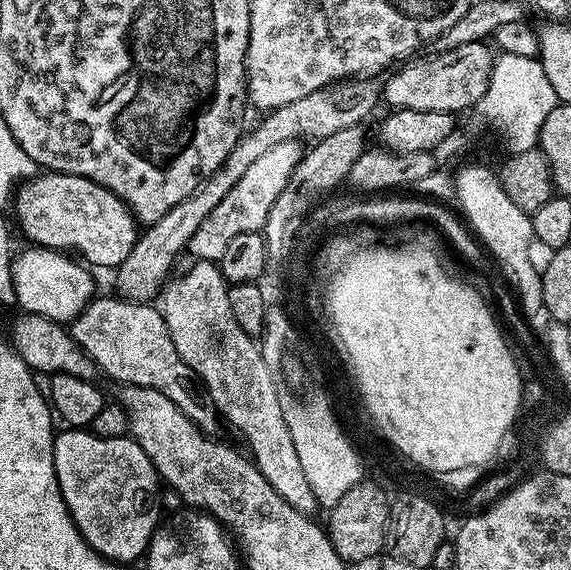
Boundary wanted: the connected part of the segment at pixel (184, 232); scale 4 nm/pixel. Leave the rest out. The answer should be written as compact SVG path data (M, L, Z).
M347 79L345 81L335 81L334 84L324 87L320 91L312 91L312 95L304 95L304 99L295 99L292 103L284 103L284 107L271 109L265 114L262 125L258 125L254 130L243 132L242 136L232 147L232 151L224 159L224 163L210 176L203 179L172 211L160 215L158 221L145 226L138 234L138 241L128 251L128 259L116 267L113 274L114 285L117 296L127 301L137 301L139 303L150 303L162 292L162 286L166 284L171 276L170 268L174 265L174 260L187 248L192 235L216 211L216 206L220 204L220 199L236 187L236 179L248 171L248 166L253 161L264 155L268 147L276 147L276 143L285 141L297 141L299 139L317 139L327 137L335 131L344 131L344 127L362 125L365 117L380 105L380 85L374 79Z

